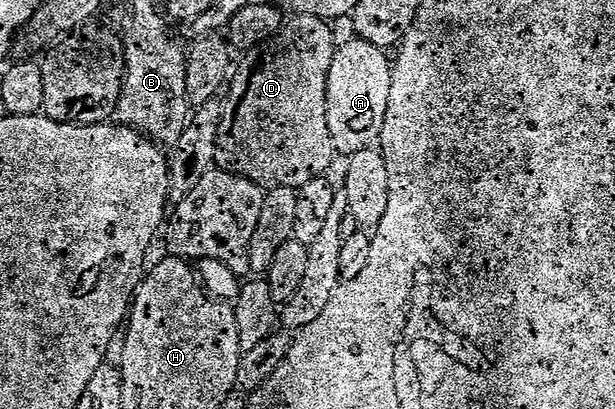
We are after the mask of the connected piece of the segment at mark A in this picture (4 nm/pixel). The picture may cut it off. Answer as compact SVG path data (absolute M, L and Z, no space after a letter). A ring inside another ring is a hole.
M359 38L337 47L334 62L330 62L330 74L326 78L326 126L337 153L351 154L371 148L379 141L380 131L386 118L386 106L390 102L390 82L393 61L383 48Z

